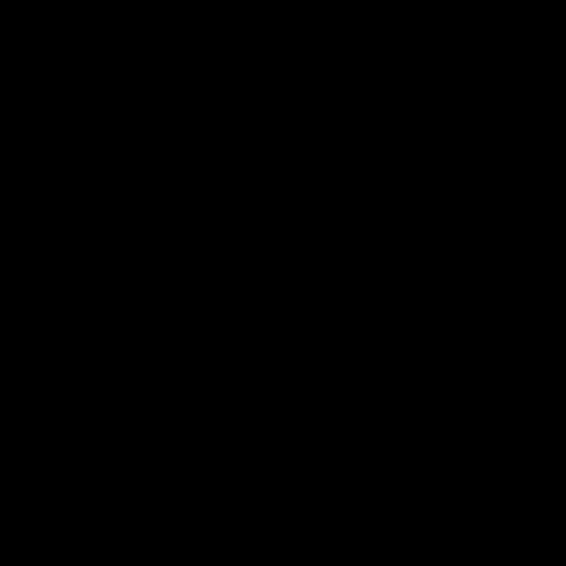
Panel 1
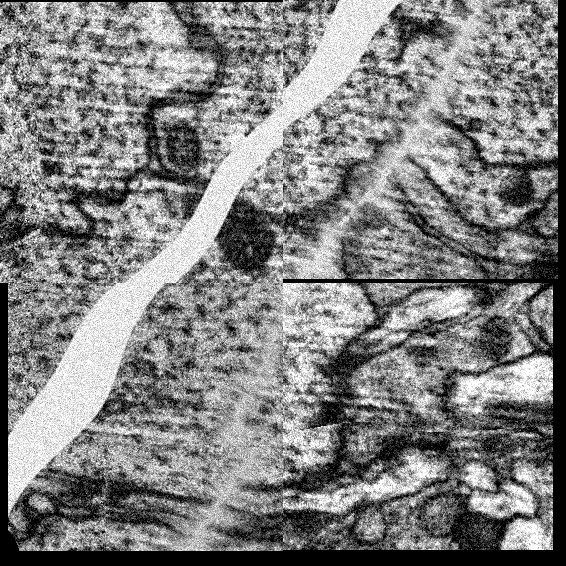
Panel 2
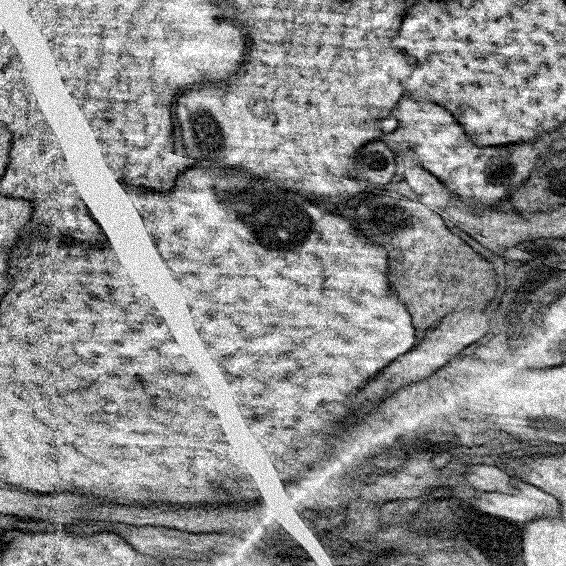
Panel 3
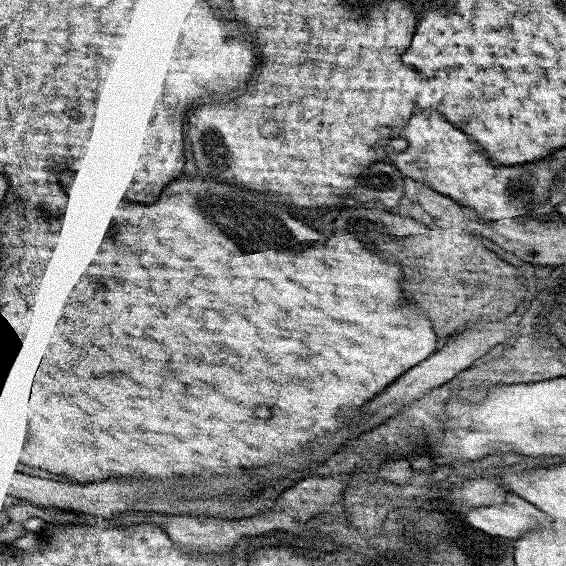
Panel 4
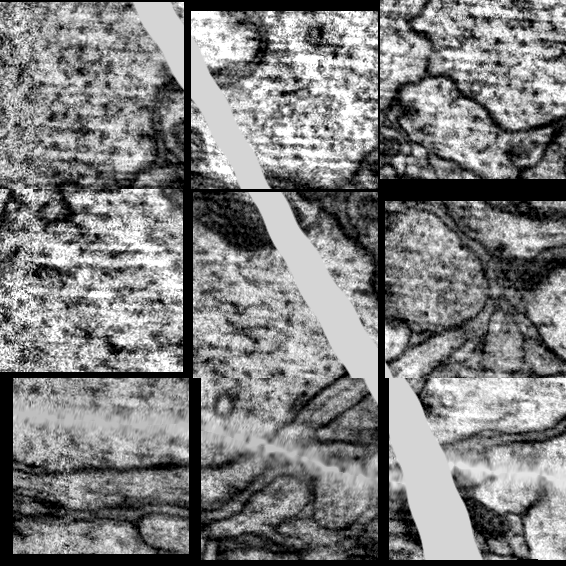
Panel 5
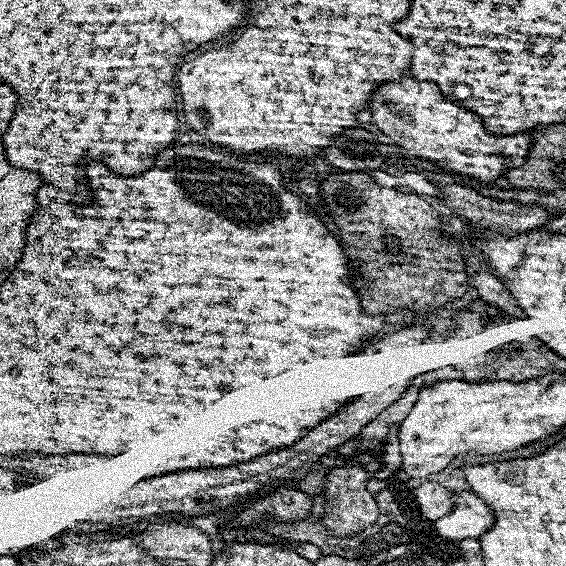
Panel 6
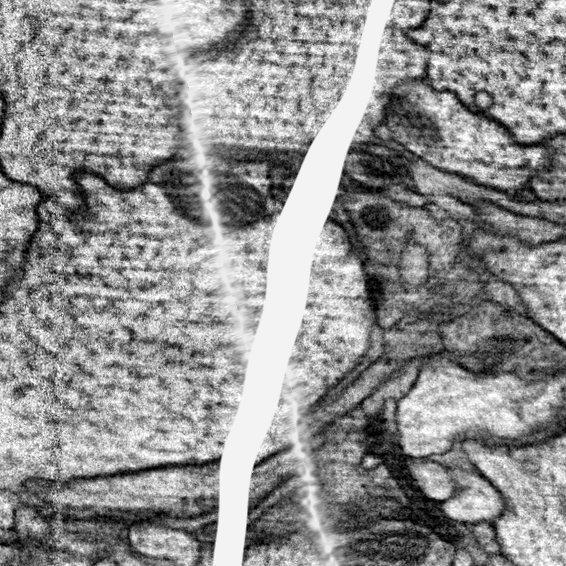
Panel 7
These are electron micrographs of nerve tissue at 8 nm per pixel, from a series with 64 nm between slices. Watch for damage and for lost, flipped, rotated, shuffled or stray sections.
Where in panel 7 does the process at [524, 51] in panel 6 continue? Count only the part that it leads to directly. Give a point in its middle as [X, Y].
[555, 37]

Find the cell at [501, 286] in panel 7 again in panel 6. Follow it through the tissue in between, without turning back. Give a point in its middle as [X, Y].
[490, 290]

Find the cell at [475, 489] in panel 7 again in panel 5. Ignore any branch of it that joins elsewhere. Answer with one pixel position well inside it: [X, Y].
[515, 490]

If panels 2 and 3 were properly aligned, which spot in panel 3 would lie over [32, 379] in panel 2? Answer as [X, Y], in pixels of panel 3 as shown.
[59, 425]

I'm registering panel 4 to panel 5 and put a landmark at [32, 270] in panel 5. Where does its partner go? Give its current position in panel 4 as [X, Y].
[39, 264]

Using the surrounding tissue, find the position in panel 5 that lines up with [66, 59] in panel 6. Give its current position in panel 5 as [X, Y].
[36, 71]

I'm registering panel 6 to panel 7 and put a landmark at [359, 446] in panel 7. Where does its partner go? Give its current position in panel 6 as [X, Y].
[363, 471]

